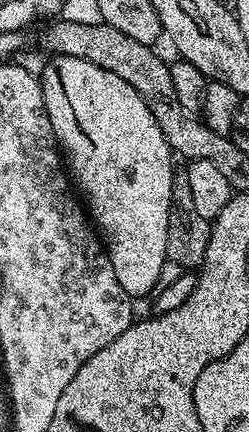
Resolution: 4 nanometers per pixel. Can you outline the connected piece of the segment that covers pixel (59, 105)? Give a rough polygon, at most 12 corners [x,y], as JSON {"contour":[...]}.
{"contour":[[98,64],[38,77],[118,284],[156,290],[174,155]]}

